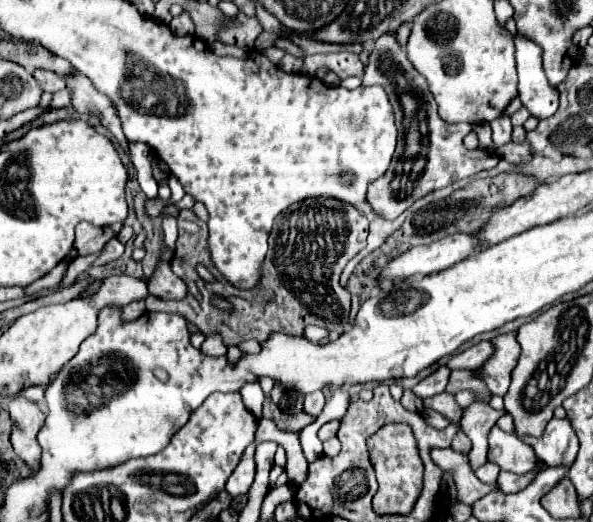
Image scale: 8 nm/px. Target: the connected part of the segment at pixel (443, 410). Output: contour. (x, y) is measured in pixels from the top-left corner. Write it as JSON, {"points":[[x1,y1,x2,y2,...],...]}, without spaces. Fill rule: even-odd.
{"points":[[438,394,434,398,427,398,423,400,425,408,433,408,436,412,440,412,444,418,448,418,452,424,458,424,460,426,460,420,462,420,462,408,456,404,454,396,452,394]]}

